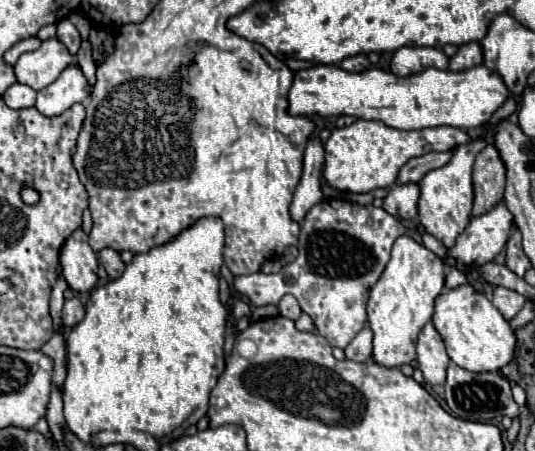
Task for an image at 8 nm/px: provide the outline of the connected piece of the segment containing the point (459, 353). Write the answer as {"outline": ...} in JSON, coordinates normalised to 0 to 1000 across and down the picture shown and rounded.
{"outline":[[[882,630],[830,643],[815,661],[807,718],[826,745],[841,798],[879,825],[931,825],[961,789],[961,736],[953,732],[942,701],[923,683],[923,674]]]}

